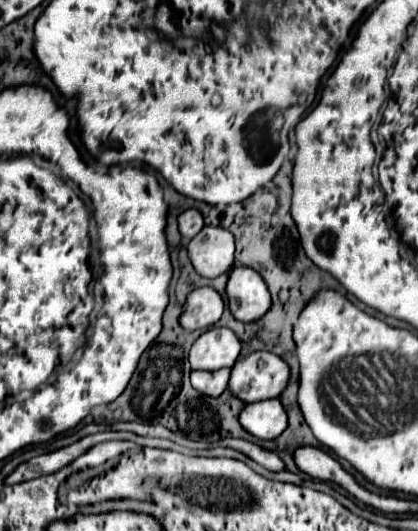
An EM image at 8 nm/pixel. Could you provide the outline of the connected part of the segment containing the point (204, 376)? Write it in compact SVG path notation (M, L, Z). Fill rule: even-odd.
M217 369L217 371L193 371L191 373L191 385L201 391L203 395L217 397L227 389L231 369Z

